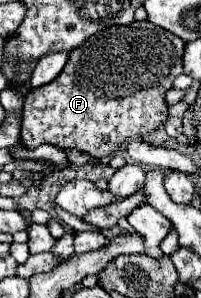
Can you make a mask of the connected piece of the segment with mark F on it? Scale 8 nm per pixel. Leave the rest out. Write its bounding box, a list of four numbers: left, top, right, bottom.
[21,21,185,159]

